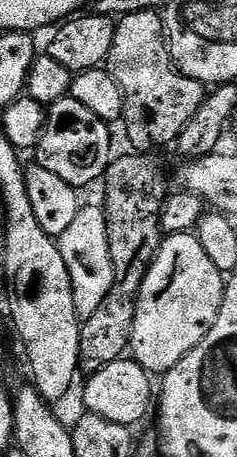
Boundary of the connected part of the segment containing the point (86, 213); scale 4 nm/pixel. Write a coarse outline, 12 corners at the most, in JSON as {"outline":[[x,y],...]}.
{"outline":[[84,205],[58,238],[81,319],[114,283],[103,209]]}

